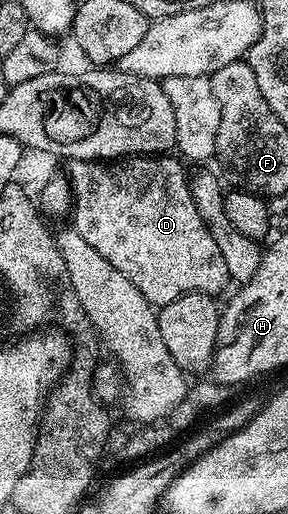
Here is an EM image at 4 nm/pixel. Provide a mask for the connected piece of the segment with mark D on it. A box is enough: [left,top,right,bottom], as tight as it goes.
[68,156,230,302]

